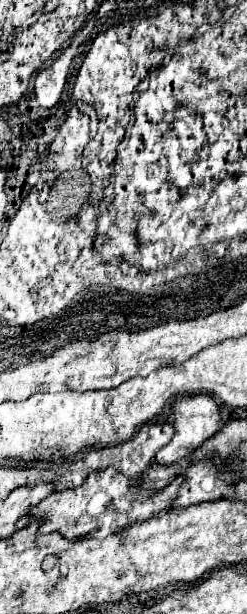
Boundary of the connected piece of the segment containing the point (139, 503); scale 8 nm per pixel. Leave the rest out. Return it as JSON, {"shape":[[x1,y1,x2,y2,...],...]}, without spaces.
{"shape":[[107,467,103,471,89,473,85,483,75,487,75,489,67,489,67,491,61,491,61,493,51,493,35,509,31,509,31,513,41,519,39,533,57,531,65,539,73,539,73,541,77,541,79,537,87,537,89,534,95,538,103,539,119,531,127,523,147,521,151,515,157,515,159,511,171,507,181,481,183,479,179,477,167,489,149,497,149,495,141,493,141,487,137,483,133,483,125,475,117,473,113,467]]}

